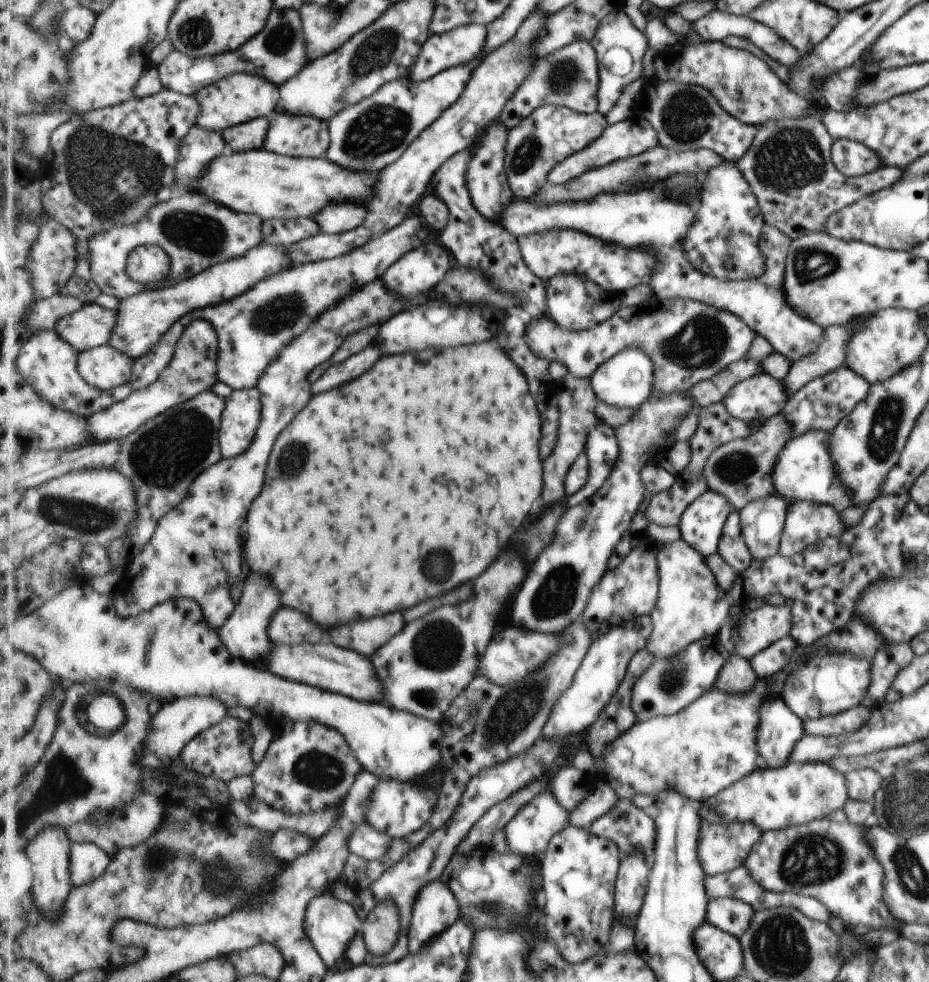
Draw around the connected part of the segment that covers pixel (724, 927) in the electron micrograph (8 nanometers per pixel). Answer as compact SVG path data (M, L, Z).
M729 897L708 899L706 921L715 928L739 938L751 926L751 906Z

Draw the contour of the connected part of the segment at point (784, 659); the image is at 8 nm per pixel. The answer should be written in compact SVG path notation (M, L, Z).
M789 634L780 637L763 651L759 651L749 660L758 679L769 679L777 676L785 668L792 652L798 644Z

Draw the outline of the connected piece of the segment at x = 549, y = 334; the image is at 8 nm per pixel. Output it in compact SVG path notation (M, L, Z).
M680 298L652 300L649 306L643 308L641 312L631 314L633 309L621 309L615 316L606 320L603 324L595 328L582 331L570 331L563 328L549 314L528 321L526 330L528 347L541 358L551 362L562 362L567 366L567 372L574 377L591 379L597 369L612 359L617 353L629 349L644 349L656 366L656 380L652 392L659 397L672 392L685 393L689 388L702 380L711 379L719 371L723 371L726 366L737 362L743 354L747 353L747 348L751 346L756 334L752 328L735 316L733 313L716 309L711 305L703 304L699 301L683 300Z

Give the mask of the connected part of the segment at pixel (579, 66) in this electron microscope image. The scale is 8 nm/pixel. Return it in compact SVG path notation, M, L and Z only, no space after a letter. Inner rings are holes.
M577 41L538 58L531 76L505 105L500 116L509 130L519 126L538 108L548 104L563 105L582 113L594 113L600 107L600 62L596 48L589 41Z

